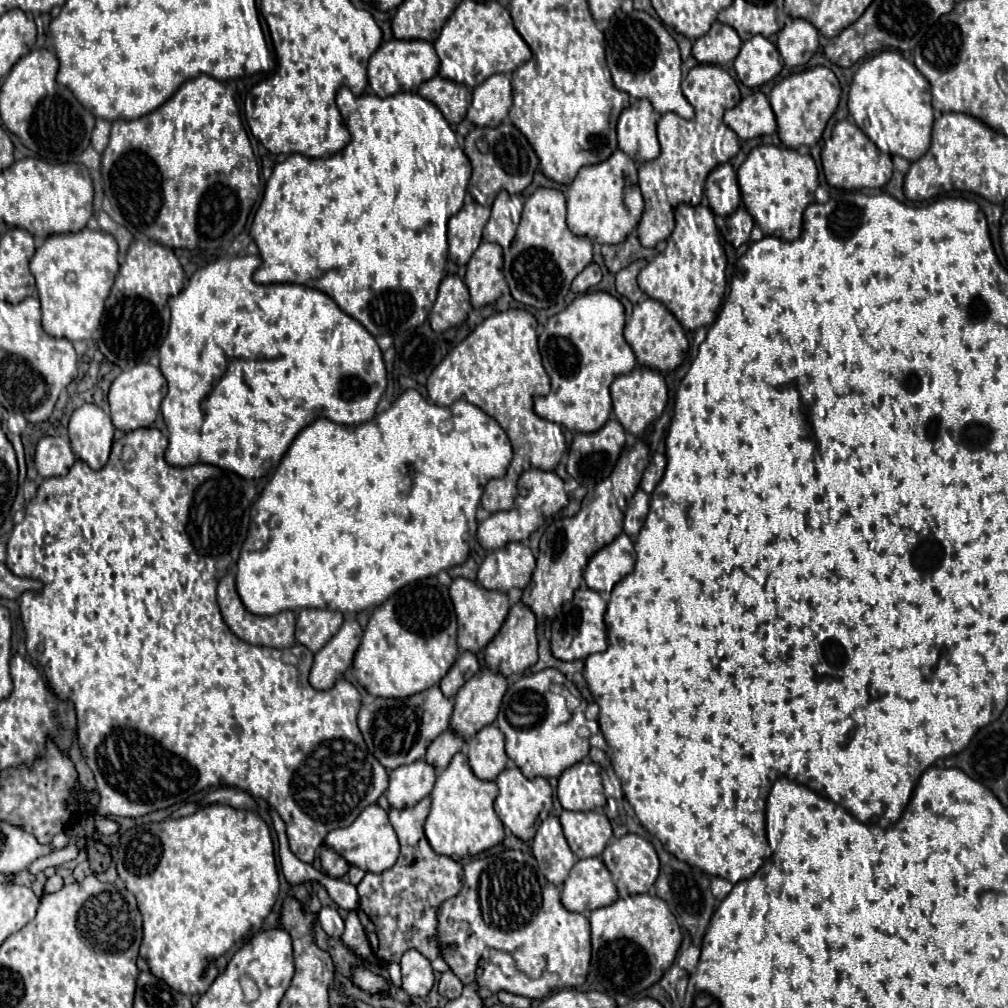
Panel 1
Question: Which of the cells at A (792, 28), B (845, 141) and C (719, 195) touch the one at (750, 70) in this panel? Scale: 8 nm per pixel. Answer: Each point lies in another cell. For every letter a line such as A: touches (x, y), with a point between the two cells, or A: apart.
A: touches (779, 54)
B: apart
C: apart

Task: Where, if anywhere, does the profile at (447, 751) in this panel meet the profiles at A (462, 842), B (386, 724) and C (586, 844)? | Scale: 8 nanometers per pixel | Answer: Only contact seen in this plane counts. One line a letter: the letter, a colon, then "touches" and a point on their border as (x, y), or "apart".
A: touches (450, 760)
B: touches (434, 740)
C: apart

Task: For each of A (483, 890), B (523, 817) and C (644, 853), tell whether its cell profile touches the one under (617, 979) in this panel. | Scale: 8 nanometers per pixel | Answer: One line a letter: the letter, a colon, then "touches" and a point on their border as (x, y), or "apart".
A: touches (590, 944)
B: apart
C: touches (633, 895)

